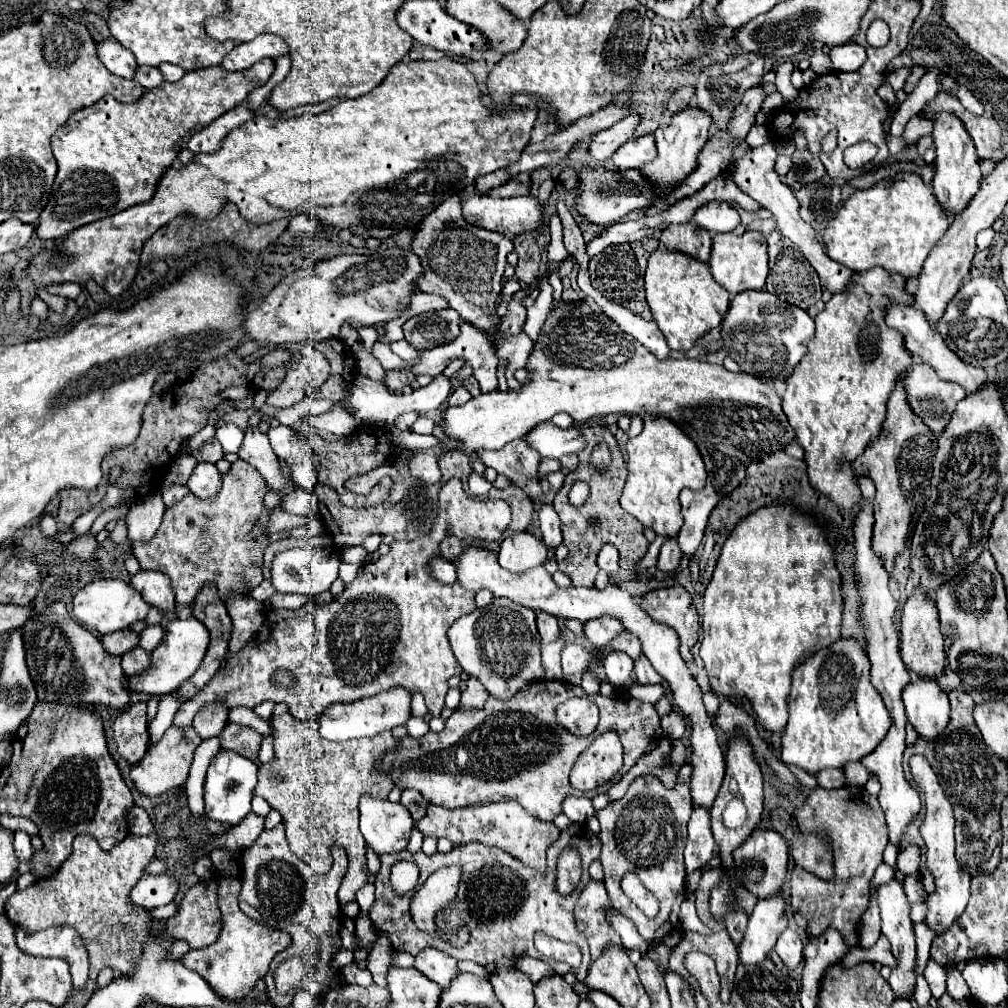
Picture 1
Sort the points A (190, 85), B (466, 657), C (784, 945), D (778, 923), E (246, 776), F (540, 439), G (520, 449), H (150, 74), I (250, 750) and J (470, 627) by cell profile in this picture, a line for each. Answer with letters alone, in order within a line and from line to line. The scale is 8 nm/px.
A
B J
C
D
E
F
G
H
I

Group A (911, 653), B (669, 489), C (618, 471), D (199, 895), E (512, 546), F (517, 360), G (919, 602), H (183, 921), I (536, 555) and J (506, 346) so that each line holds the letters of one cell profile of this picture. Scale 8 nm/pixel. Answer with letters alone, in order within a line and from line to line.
A G
B
C
D H
E I
F J

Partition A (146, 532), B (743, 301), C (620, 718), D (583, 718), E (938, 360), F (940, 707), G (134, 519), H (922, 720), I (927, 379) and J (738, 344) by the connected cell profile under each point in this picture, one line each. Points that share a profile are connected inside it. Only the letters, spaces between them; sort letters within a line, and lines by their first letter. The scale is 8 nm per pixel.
A G
B J
C
D
E
F H
I

